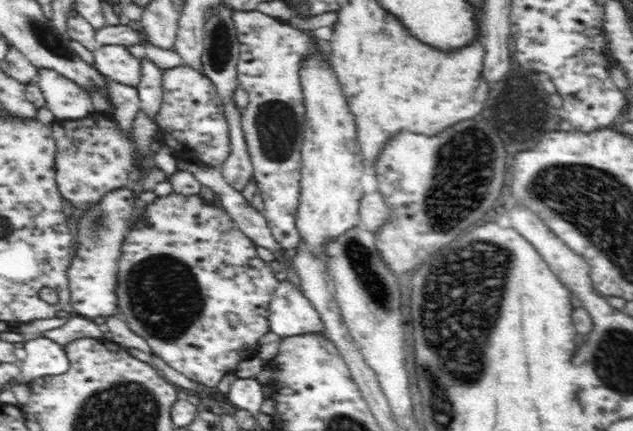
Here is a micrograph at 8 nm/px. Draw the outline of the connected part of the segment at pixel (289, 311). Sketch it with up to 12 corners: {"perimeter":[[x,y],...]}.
{"perimeter":[[281,281],[269,304],[280,337],[326,334],[300,288]]}

